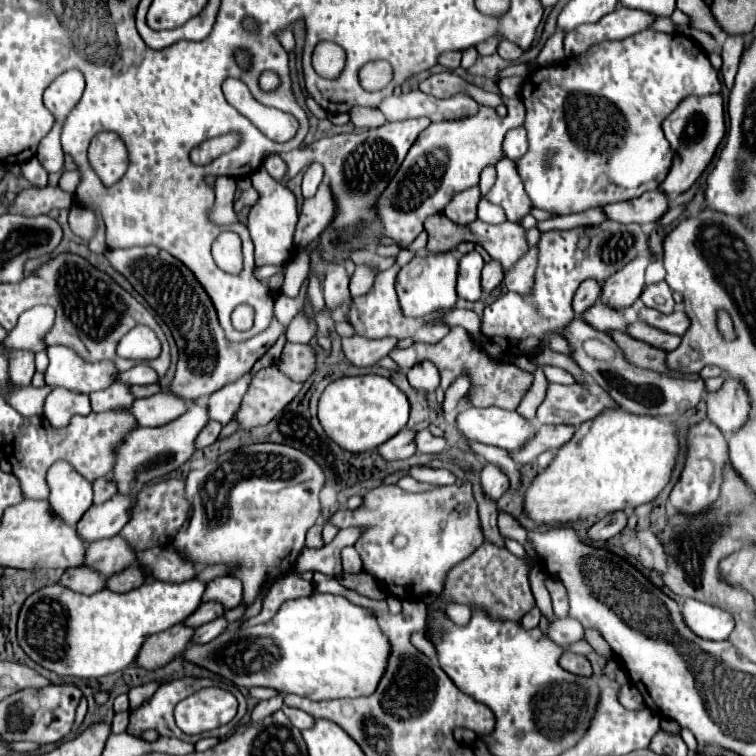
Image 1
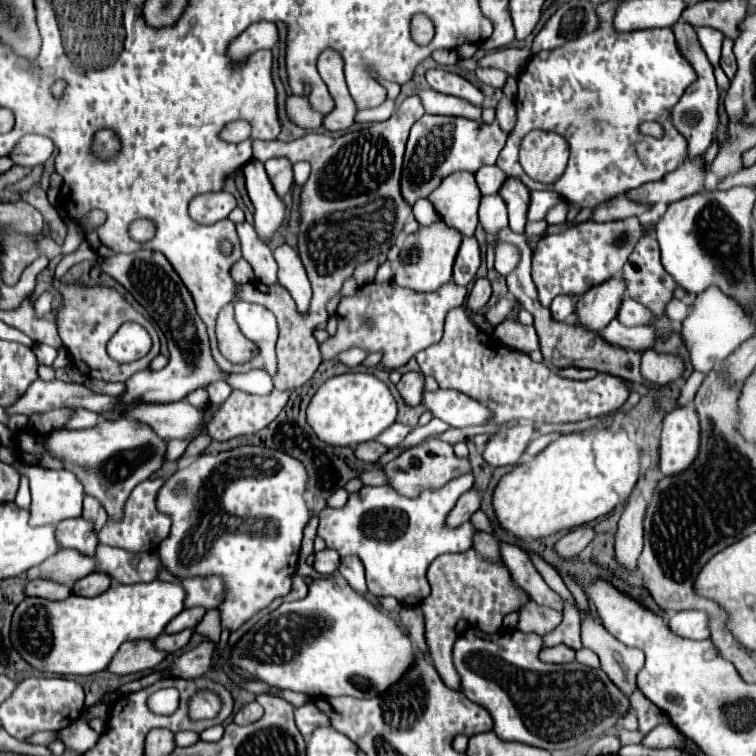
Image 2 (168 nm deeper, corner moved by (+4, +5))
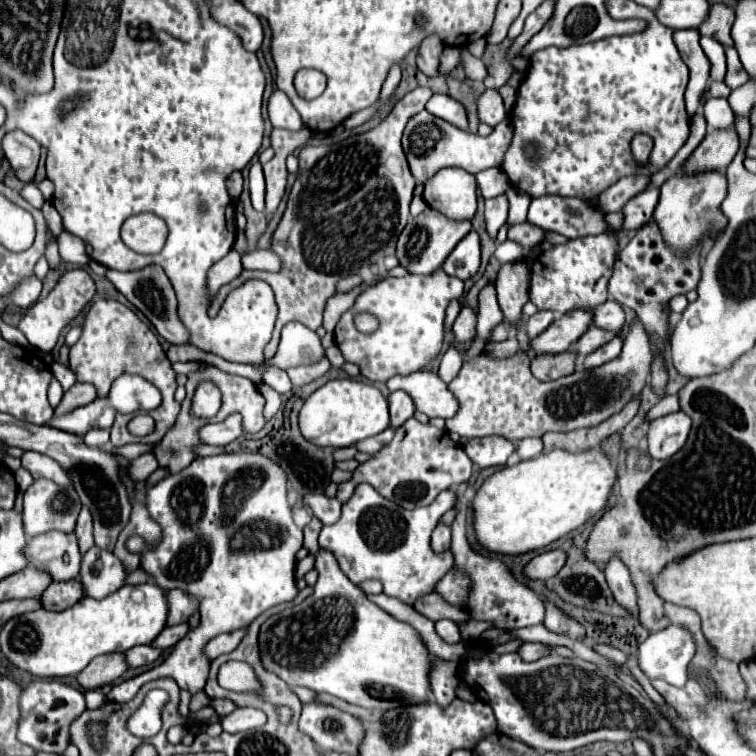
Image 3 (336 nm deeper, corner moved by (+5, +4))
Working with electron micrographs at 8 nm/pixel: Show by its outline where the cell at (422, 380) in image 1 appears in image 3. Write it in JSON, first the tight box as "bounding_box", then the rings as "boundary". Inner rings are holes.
{"bounding_box":[387,390,415,428],"boundary":[[[403,390],[389,394],[387,400],[389,400],[389,414],[391,414],[391,428],[399,428],[403,422],[407,422],[413,416],[415,412],[413,400]]]}

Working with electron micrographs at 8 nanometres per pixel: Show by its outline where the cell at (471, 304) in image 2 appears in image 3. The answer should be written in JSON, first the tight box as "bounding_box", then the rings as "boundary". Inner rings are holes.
{"bounding_box":[453,308,475,344],"boundary":[[[461,308],[455,324],[453,324],[453,336],[457,344],[467,344],[475,338],[475,312],[471,308]]]}

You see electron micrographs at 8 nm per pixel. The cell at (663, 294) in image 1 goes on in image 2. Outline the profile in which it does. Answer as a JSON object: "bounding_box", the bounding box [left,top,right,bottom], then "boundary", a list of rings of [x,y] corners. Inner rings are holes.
{"bounding_box":[666,299,688,323],"boundary":[[[672,299],[668,305],[666,305],[666,317],[672,321],[672,323],[682,323],[684,317],[688,315],[688,305],[678,301],[678,299]]]}

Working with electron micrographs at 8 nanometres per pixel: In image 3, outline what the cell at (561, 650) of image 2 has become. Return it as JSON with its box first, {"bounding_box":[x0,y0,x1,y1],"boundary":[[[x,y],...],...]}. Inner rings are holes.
{"bounding_box":[517,642,551,662],"boundary":[[[523,642],[517,650],[517,654],[525,660],[525,662],[535,662],[539,660],[541,656],[547,656],[551,650],[549,646],[543,646],[543,644],[537,644],[537,642]]]}

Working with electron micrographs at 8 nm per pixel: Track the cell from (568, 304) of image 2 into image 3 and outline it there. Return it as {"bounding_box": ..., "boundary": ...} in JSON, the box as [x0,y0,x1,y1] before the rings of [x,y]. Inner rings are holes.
{"bounding_box":[527,312,555,338],"boundary":[[[537,312],[537,314],[529,316],[527,318],[527,336],[537,338],[537,334],[541,334],[553,320],[555,320],[555,314],[551,314],[551,312]]]}

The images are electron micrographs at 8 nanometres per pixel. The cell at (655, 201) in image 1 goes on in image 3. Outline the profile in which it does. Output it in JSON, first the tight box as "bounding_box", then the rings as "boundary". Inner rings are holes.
{"bounding_box":[683,126,739,172],"boundary":[[[733,126],[723,130],[709,130],[697,150],[689,156],[683,170],[685,172],[703,172],[703,170],[721,170],[725,172],[733,156],[739,150],[739,136]]]}

